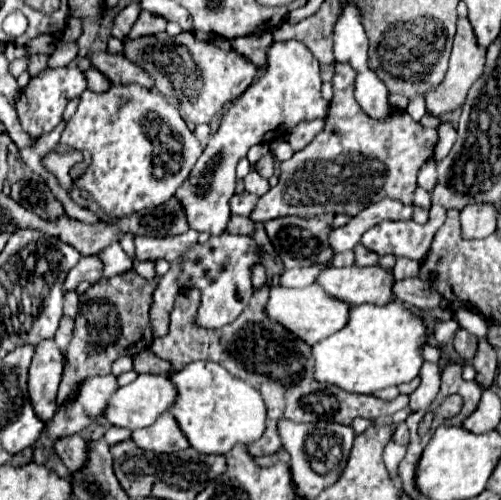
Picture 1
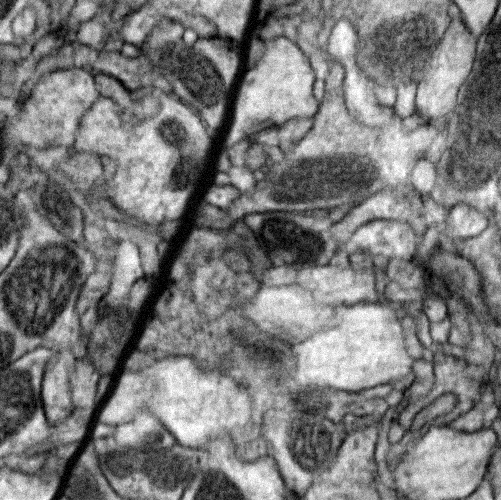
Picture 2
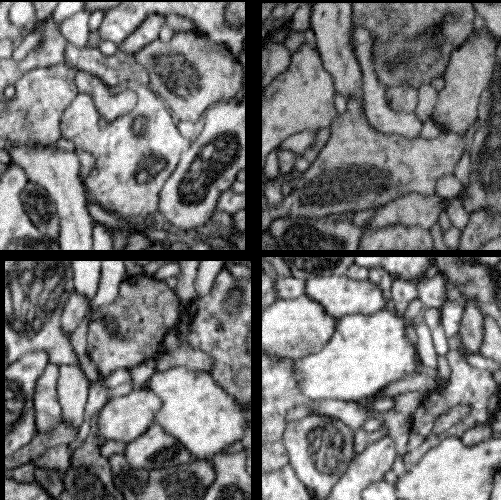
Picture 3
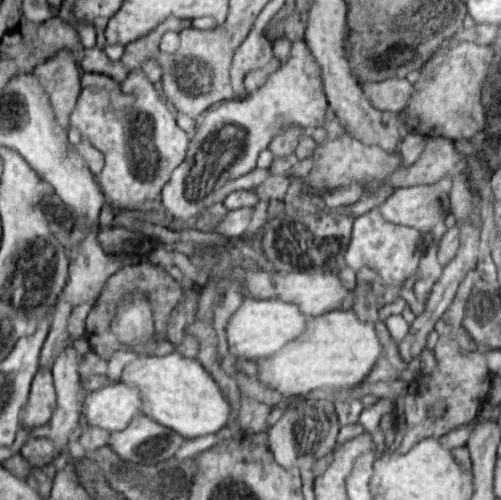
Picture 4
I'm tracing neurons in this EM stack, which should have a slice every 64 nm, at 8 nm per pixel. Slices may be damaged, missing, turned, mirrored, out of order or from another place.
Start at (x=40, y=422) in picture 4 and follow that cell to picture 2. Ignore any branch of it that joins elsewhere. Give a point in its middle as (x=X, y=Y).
(x=57, y=402)

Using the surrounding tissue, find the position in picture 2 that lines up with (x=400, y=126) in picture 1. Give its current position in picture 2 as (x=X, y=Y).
(x=390, y=123)

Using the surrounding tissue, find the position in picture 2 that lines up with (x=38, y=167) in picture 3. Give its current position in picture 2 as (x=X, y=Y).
(x=60, y=171)

